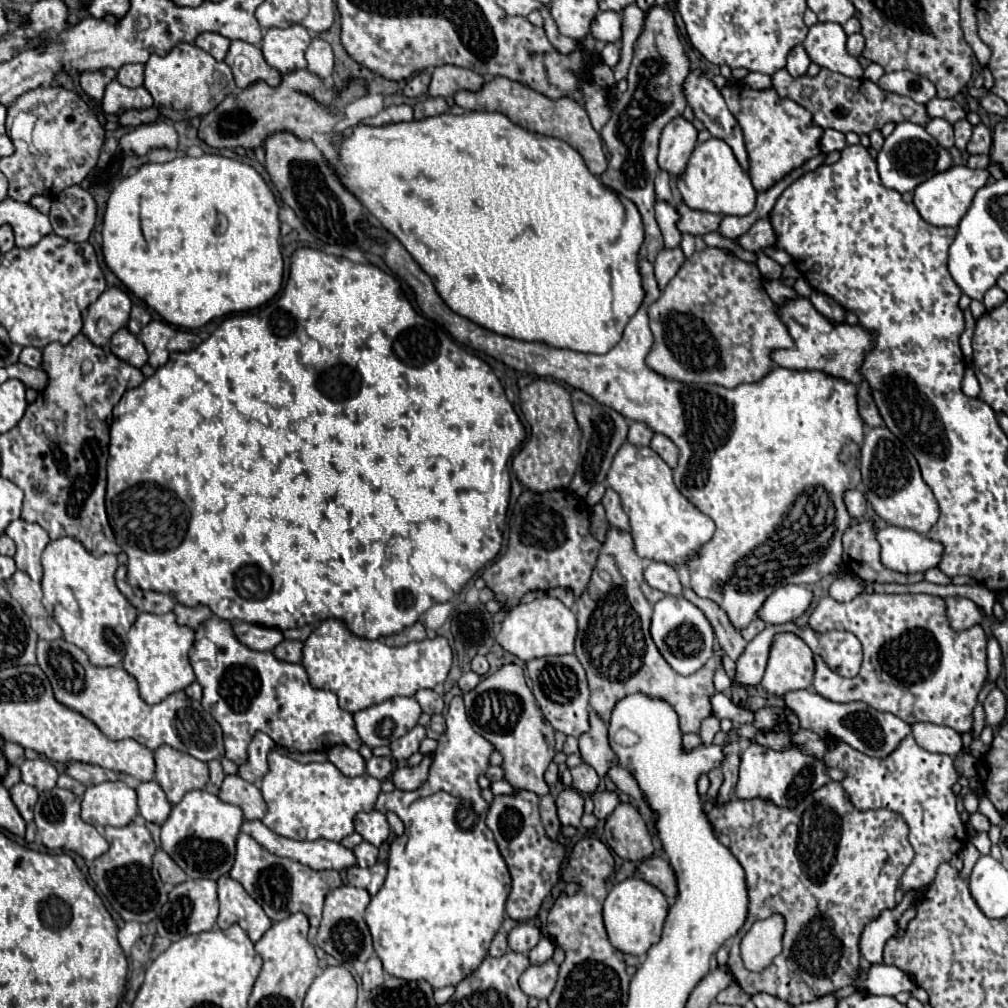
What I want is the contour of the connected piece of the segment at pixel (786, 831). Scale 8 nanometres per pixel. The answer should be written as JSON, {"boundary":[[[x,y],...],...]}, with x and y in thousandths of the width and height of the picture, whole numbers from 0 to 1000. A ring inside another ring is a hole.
{"boundary":[[[822,775],[813,785],[797,793],[789,803],[775,803],[757,793],[727,793],[721,799],[707,801],[703,814],[709,820],[709,826],[723,834],[721,840],[731,850],[741,868],[743,908],[739,918],[725,932],[721,953],[731,977],[743,989],[749,985],[763,985],[767,989],[775,989],[785,999],[809,993],[811,989],[830,985],[846,977],[852,967],[854,926],[860,916],[874,908],[874,904],[886,902],[890,898],[892,870],[906,854],[906,840],[902,836],[902,820],[898,818],[898,813],[882,803],[868,803],[860,807],[850,805],[842,797],[834,777]],[[769,906],[779,910],[777,943],[755,965],[741,963],[733,947],[733,936],[749,914]]]}

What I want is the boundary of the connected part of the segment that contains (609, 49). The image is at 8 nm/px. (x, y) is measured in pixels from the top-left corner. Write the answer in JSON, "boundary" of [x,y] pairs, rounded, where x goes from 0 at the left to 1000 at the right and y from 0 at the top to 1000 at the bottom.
{"boundary":[[[602,43],[598,49],[596,49],[596,53],[594,53],[594,57],[596,57],[596,61],[598,63],[602,63],[604,66],[610,66],[612,64],[612,61],[614,61],[614,47],[610,45],[610,43]]]}

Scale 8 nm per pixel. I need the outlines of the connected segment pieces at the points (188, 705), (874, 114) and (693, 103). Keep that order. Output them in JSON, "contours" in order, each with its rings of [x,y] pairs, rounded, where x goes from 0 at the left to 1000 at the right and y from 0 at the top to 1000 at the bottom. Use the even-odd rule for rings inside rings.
{"contours":[[[[39,634],[37,660],[49,672],[55,693],[92,715],[98,725],[112,735],[128,731],[150,745],[164,737],[203,757],[221,751],[221,725],[217,717],[199,701],[197,695],[188,693],[182,686],[170,688],[156,699],[146,699],[142,693],[138,693],[134,674],[120,660],[94,662],[80,644],[63,634],[51,638]]],[[[773,68],[771,72],[765,74],[765,80],[767,80],[767,86],[773,96],[777,96],[777,98],[785,96],[795,106],[805,110],[809,124],[813,124],[816,128],[824,126],[834,132],[840,132],[838,136],[840,136],[842,144],[850,144],[852,134],[864,132],[866,128],[874,128],[882,120],[886,120],[886,122],[904,120],[910,124],[918,124],[922,120],[918,104],[912,104],[906,98],[894,96],[890,92],[874,90],[862,78],[844,78],[834,72],[826,72],[822,68],[814,68],[809,76],[795,74],[789,78],[781,72],[781,68]],[[842,130],[848,130],[848,132],[842,132]]],[[[686,68],[684,76],[680,78],[678,92],[682,104],[688,108],[689,116],[701,126],[701,130],[705,130],[707,136],[717,138],[727,148],[735,166],[743,168],[735,126],[721,108],[719,98],[715,96],[713,88],[707,84],[703,74],[699,70]]]]}

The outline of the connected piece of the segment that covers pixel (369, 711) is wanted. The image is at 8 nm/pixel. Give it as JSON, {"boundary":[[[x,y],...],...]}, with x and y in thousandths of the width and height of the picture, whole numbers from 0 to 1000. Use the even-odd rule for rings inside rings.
{"boundary":[[[390,691],[350,707],[350,715],[358,735],[370,743],[400,731],[414,719],[416,709],[418,701],[410,691]]]}

